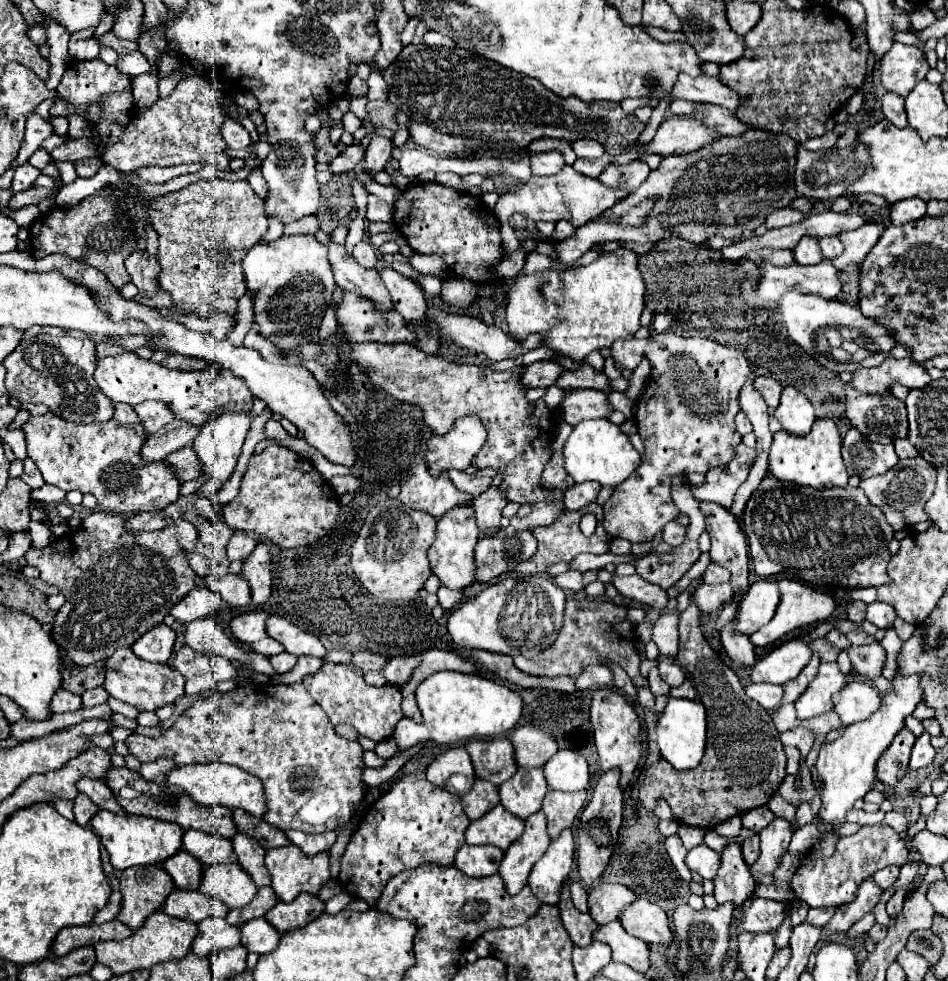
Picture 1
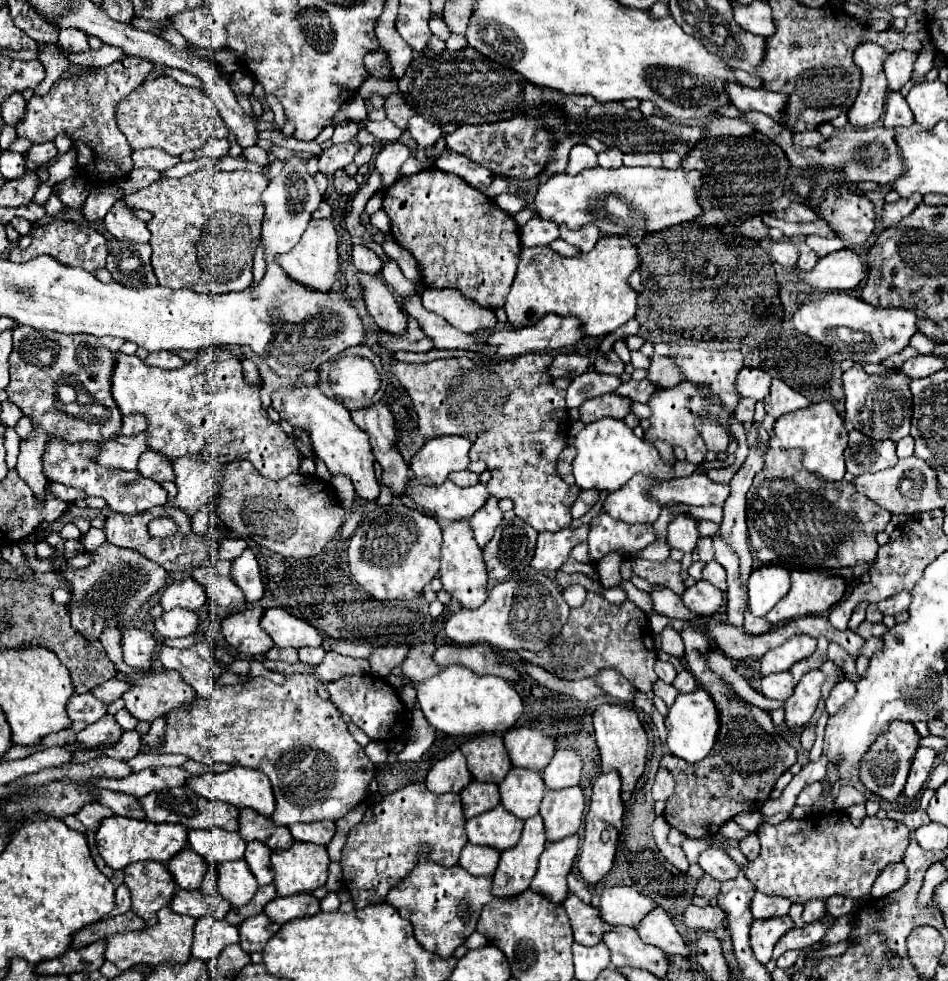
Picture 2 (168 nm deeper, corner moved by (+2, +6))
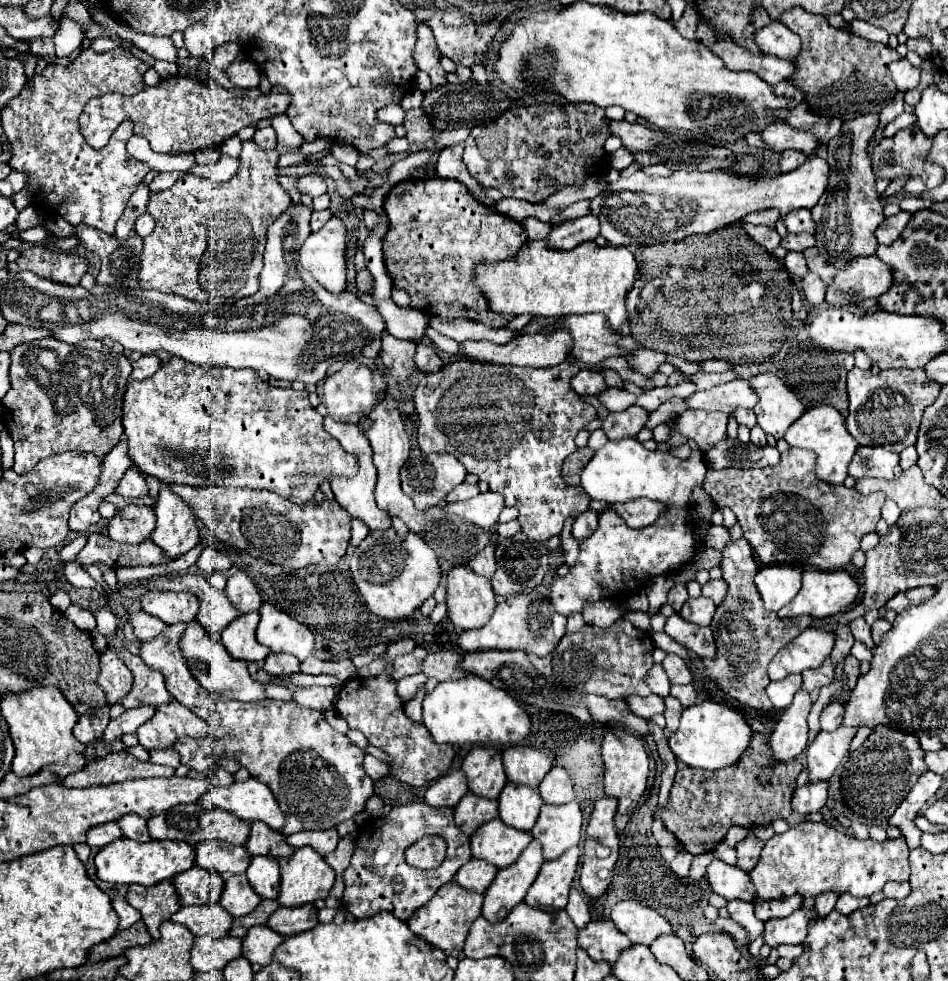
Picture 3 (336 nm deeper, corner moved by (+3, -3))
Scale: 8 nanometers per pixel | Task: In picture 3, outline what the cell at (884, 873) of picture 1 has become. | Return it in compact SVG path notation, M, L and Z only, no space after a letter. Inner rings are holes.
M889 881L885 887L883 887L883 893L885 897L893 897L893 899L905 899L909 895L911 887L909 887L909 881L905 883L895 883L895 881Z

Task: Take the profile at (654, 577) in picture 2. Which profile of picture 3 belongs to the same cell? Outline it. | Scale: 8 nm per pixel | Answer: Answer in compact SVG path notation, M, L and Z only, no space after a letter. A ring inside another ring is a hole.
M675 583L675 585L671 587L671 591L669 591L669 601L667 601L667 603L669 603L675 611L679 611L687 599L689 599L687 587L681 585L681 583Z

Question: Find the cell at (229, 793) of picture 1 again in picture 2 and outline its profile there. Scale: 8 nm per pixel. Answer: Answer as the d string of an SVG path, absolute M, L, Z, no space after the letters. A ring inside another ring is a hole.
M232 766L226 772L204 772L198 776L190 776L190 780L186 780L186 782L190 788L194 788L194 792L198 792L210 800L228 802L228 804L234 804L236 808L252 808L264 816L272 816L272 812L274 812L274 792L272 792L270 780L260 770Z

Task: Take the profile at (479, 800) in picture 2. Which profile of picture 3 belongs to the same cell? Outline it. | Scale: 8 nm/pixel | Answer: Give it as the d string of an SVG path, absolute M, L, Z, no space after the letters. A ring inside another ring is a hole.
M467 793L455 807L455 823L465 835L473 835L477 827L497 817L497 801Z

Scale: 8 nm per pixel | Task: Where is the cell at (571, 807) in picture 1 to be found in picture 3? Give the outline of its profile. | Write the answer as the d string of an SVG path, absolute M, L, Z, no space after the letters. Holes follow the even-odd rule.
M577 801L567 805L543 805L531 835L541 843L547 861L557 859L581 839L583 813Z

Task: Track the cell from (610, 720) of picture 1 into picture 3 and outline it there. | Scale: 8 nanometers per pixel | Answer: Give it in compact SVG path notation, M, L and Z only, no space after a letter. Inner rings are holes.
M613 727L605 733L603 739L603 761L605 761L605 795L615 797L619 801L619 809L615 815L617 833L623 833L633 809L637 807L639 799L647 789L647 775L649 775L649 759L643 747L643 741L621 727Z

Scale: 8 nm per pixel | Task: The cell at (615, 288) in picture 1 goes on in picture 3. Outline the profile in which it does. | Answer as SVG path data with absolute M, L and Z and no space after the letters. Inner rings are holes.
M527 241L511 259L503 263L481 263L473 267L473 285L485 293L489 307L495 313L511 313L511 315L541 315L541 317L563 317L563 315L579 315L579 313L605 313L611 329L619 329L627 321L625 297L637 277L637 261L627 247L605 245L599 247L595 241L585 241L575 249L553 249L547 241Z

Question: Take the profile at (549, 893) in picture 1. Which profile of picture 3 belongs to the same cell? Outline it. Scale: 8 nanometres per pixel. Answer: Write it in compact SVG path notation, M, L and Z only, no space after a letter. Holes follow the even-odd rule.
M577 847L565 851L561 857L553 861L545 861L541 865L537 879L529 887L529 893L525 895L525 903L529 903L529 907L549 913L565 909L567 895L575 879L577 863L579 863Z

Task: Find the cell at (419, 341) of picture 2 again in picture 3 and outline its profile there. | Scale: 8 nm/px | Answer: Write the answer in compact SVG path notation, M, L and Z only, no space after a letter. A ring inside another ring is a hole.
M419 343L417 345L417 353L415 353L415 363L423 373L435 373L441 371L443 361L441 357L435 353L435 349L427 343Z

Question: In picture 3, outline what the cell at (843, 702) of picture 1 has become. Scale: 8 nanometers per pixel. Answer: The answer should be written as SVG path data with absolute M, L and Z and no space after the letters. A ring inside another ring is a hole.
M837 701L829 703L823 711L821 711L821 729L823 731L833 731L841 725L841 717L843 717L843 711L845 707Z

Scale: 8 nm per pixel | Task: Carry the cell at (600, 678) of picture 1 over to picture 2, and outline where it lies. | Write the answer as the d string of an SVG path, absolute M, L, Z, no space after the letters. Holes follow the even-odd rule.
M604 668L604 672L598 672L594 676L596 684L610 696L622 700L622 704L632 704L632 696L634 696L634 686L620 676L620 672L614 672L614 668Z

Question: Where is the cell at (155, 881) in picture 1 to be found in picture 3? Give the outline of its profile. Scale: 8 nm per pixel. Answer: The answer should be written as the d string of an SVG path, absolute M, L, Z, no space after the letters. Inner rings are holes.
M161 881L161 885L153 885L149 889L143 889L141 885L129 885L127 903L139 909L153 939L159 937L159 925L177 913L177 909L181 909L179 895L171 881Z

